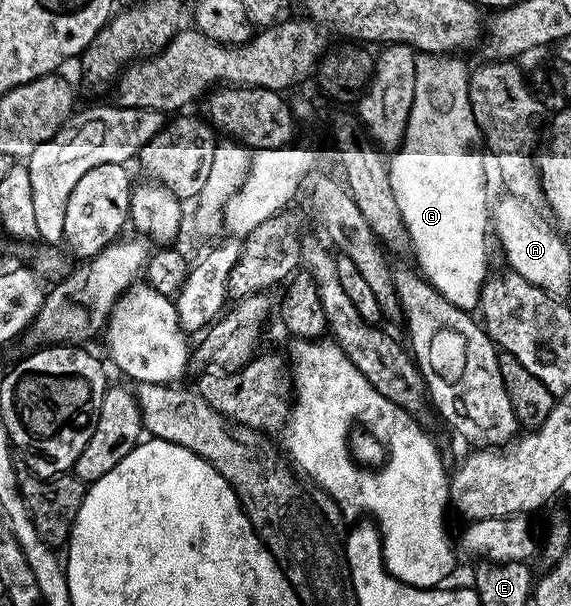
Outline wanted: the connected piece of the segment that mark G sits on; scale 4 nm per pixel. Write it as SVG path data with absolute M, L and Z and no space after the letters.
M421 54L417 58L417 69L415 70L415 102L411 102L411 114L407 118L407 130L401 139L401 147L392 153L388 161L389 177L391 178L391 190L395 190L395 202L399 202L399 210L403 214L403 222L409 231L412 251L417 251L417 260L420 271L426 277L433 278L436 272L449 272L445 280L436 281L435 287L438 292L443 293L456 308L473 310L478 307L478 300L481 296L481 288L487 279L485 271L489 268L489 256L485 253L485 235L491 232L491 204L489 192L485 189L485 156L481 153L483 149L483 137L479 126L475 122L475 114L471 110L471 98L469 97L469 74L470 69L465 68L461 60L455 59L452 55L428 55Z

